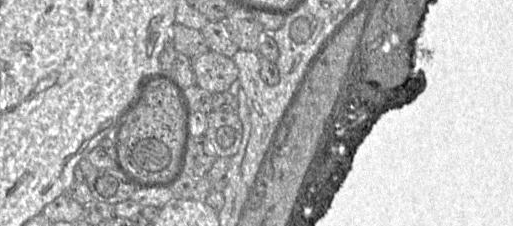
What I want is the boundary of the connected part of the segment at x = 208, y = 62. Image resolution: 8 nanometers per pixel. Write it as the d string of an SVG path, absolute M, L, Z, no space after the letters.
M208 50L190 58L195 84L208 92L228 92L230 85L238 78L238 68L232 57Z

